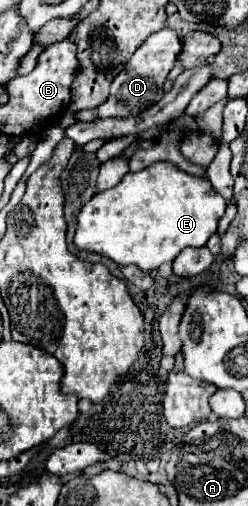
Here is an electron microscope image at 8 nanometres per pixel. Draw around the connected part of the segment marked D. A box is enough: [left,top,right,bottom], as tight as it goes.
[94,27,180,117]

